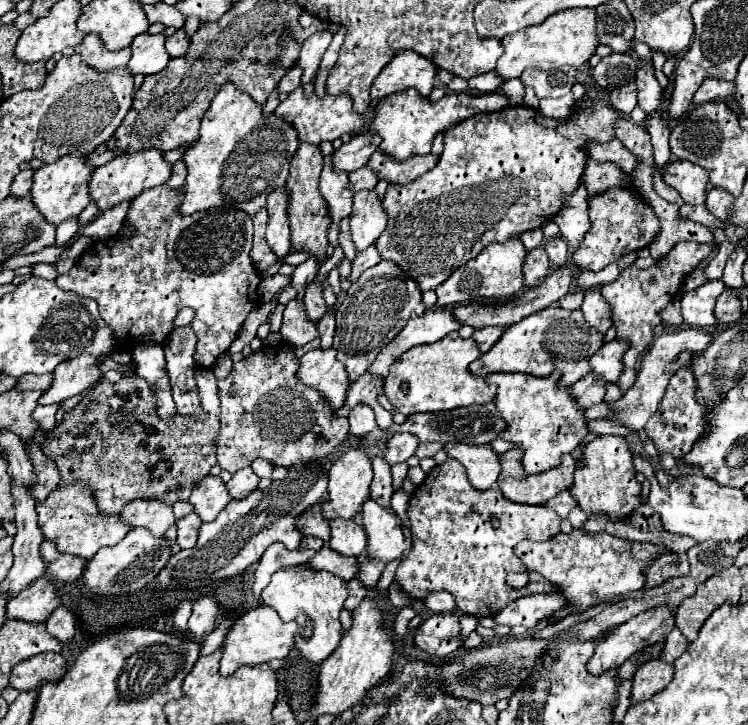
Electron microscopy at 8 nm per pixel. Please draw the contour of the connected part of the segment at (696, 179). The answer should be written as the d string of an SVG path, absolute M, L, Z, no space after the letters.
M675 160L669 162L663 170L663 180L673 186L687 204L705 204L707 198L707 170L695 166L693 162Z

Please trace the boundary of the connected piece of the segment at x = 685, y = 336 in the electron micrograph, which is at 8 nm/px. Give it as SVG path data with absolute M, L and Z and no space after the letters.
M687 328L687 330L679 330L679 332L671 332L671 334L661 334L653 342L649 352L641 358L641 368L639 368L637 382L633 384L633 388L629 388L621 400L609 404L609 408L613 410L613 420L629 426L635 432L643 430L645 422L659 408L659 402L661 402L661 398L669 386L671 376L675 372L679 372L683 366L691 366L693 358L703 354L703 350L707 350L709 342L713 342L713 336L699 330L699 328Z

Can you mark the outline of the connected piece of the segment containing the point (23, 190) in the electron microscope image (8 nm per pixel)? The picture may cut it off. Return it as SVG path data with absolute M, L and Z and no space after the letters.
M29 168L29 170L23 170L23 172L19 172L19 174L15 176L13 186L11 186L11 194L13 194L15 198L23 198L23 196L29 194L31 184L33 184L33 172L35 172L35 170Z

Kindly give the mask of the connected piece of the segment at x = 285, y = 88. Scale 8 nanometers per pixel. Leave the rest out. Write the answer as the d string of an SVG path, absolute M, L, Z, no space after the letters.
M293 66L289 72L287 72L287 76L277 84L277 88L279 88L279 92L293 92L299 84L301 84L301 74L303 74L303 70L299 70L299 66Z

